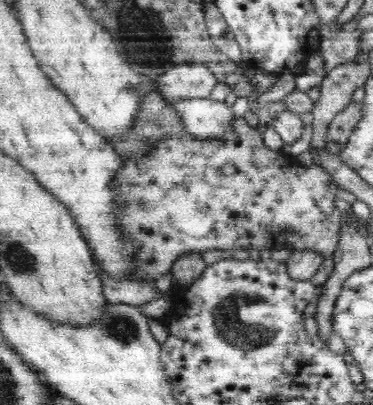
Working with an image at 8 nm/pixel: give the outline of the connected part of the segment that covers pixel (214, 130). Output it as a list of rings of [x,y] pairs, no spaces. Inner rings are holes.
[[[164,97],[164,100],[176,111],[176,115],[180,115],[180,122],[187,132],[199,136],[200,140],[207,140],[208,136],[222,136],[228,132],[230,122],[235,118],[232,107],[210,98],[171,100]]]

